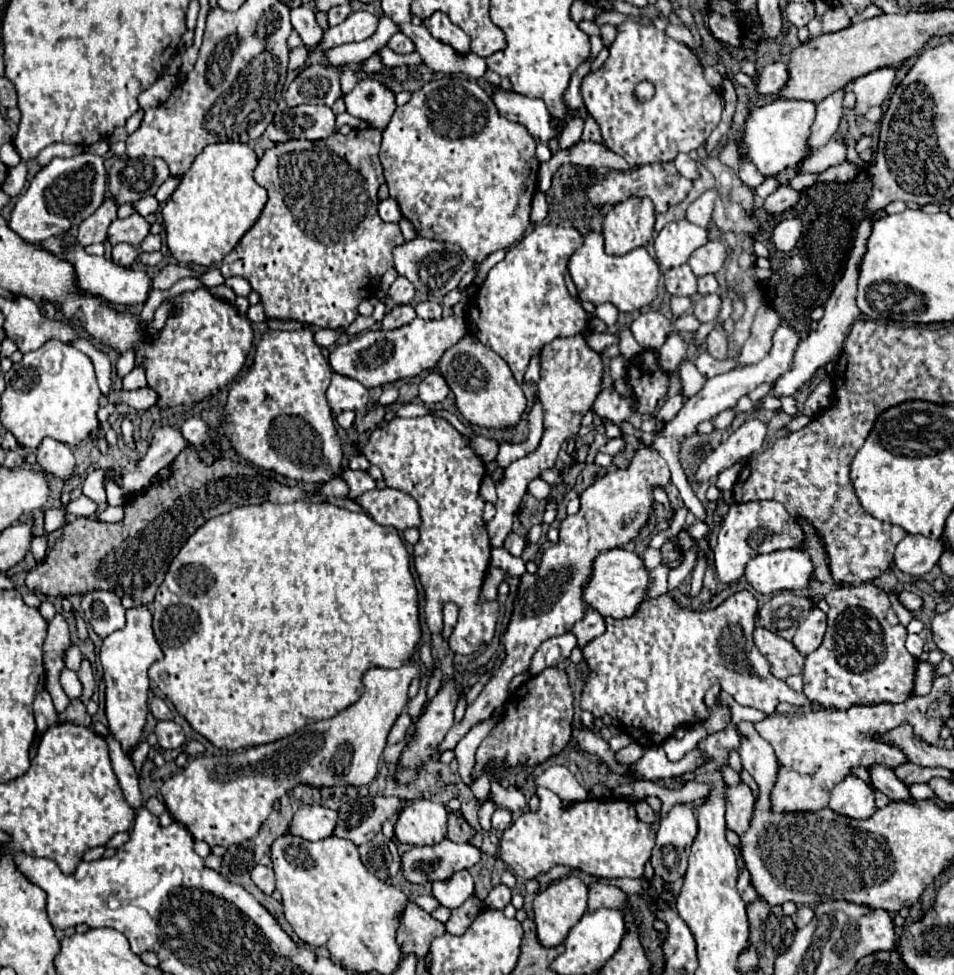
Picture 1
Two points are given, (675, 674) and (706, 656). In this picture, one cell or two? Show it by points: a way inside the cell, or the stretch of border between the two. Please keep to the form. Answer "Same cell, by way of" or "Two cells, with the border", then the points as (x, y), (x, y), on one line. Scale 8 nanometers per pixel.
Same cell, by way of (688, 661)

